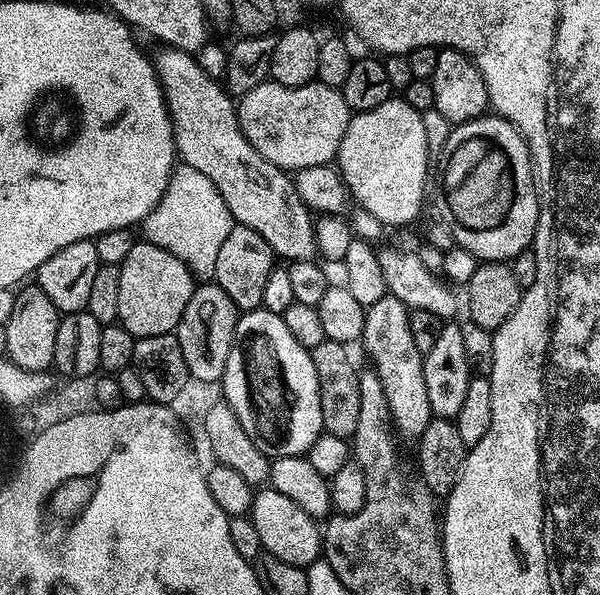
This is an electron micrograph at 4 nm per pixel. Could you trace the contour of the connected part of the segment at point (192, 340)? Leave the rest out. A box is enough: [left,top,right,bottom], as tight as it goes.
[176,284,239,383]

